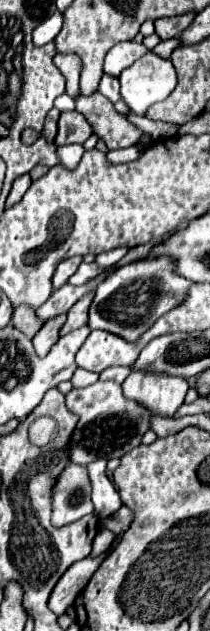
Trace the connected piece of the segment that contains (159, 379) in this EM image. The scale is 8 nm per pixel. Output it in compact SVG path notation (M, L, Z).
M135 370L123 382L123 394L131 400L143 402L155 416L173 416L183 404L189 384L181 376L169 376L163 372Z

